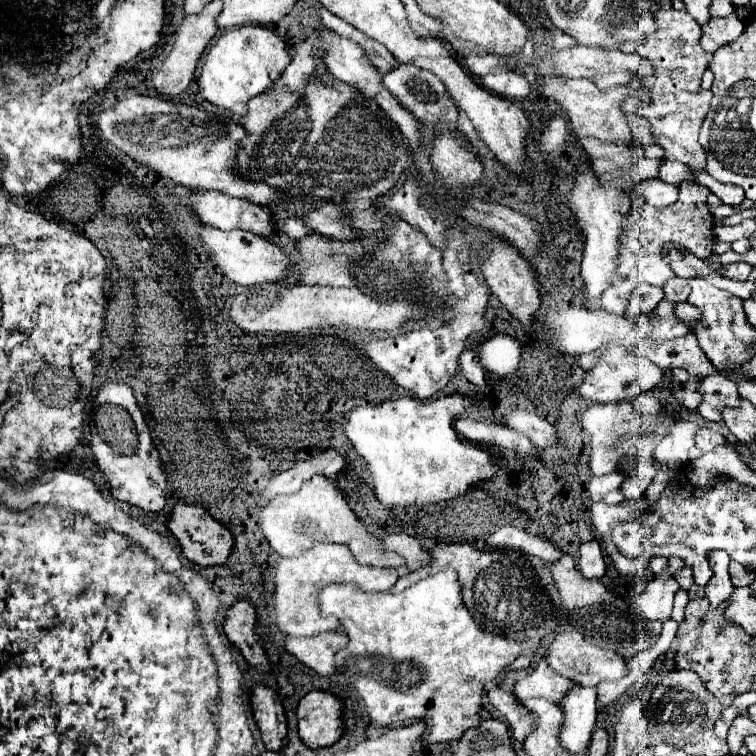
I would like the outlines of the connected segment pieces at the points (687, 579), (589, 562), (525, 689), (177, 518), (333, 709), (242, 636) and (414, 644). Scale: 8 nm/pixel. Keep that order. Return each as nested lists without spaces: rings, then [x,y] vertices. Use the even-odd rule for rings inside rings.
[[[682,568],[682,570],[678,570],[676,574],[674,574],[674,578],[676,578],[676,582],[680,584],[680,588],[690,588],[692,584],[694,584],[694,574],[692,574],[692,568]]]
[[[590,540],[580,544],[580,558],[578,558],[578,570],[584,578],[600,578],[606,572],[606,560],[602,554],[602,548],[598,540]]]
[[[540,660],[538,668],[516,684],[514,694],[518,698],[544,698],[560,706],[560,698],[564,698],[564,694],[572,690],[572,682],[574,680],[556,674],[546,660]]]
[[[176,504],[170,520],[168,520],[168,528],[170,532],[178,538],[184,556],[200,566],[220,566],[226,564],[232,546],[234,546],[234,538],[230,534],[230,530],[220,524],[218,520],[214,520],[202,506],[192,506],[192,504]]]
[[[312,690],[298,704],[298,734],[308,748],[326,748],[344,734],[344,704],[330,692]]]
[[[240,600],[228,610],[224,632],[230,638],[230,642],[240,648],[250,666],[258,670],[262,668],[262,672],[270,672],[272,664],[266,656],[264,646],[260,644],[260,638],[256,636],[256,622],[256,608],[250,602]]]
[[[446,568],[400,594],[364,592],[354,584],[334,584],[318,596],[324,616],[336,616],[342,622],[342,632],[350,636],[344,650],[336,654],[338,672],[344,672],[360,690],[368,714],[380,726],[404,720],[424,720],[430,725],[428,742],[458,740],[468,728],[480,724],[482,694],[486,684],[494,682],[518,656],[520,644],[502,634],[492,634],[480,628],[462,600],[458,574]]]

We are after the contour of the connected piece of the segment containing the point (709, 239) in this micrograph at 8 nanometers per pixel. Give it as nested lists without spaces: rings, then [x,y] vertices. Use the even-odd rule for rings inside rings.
[[[682,182],[679,186],[678,200],[662,210],[657,210],[656,221],[656,213],[653,215],[653,211],[651,213],[648,210],[650,208],[640,206],[640,210],[636,210],[636,212],[632,212],[632,208],[630,209],[630,214],[623,222],[623,232],[619,237],[617,274],[621,276],[622,280],[616,280],[613,288],[607,288],[602,292],[600,310],[607,310],[609,313],[626,317],[628,300],[638,286],[650,284],[650,286],[663,288],[664,282],[674,278],[674,272],[670,270],[670,266],[660,258],[660,248],[664,242],[682,242],[694,256],[698,256],[702,260],[706,260],[712,254],[712,246],[714,246],[712,214],[708,212],[706,201],[710,190],[700,184],[688,184],[687,182]]]

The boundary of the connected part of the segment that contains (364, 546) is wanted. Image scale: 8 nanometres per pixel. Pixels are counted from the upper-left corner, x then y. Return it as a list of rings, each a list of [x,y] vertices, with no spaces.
[[[314,476],[310,482],[306,482],[298,492],[288,494],[288,496],[278,496],[274,498],[262,512],[260,512],[260,528],[274,548],[276,554],[280,556],[296,556],[304,548],[310,548],[316,540],[328,538],[328,542],[334,544],[346,544],[350,546],[354,558],[360,564],[370,564],[370,566],[404,566],[404,558],[398,554],[386,552],[380,546],[380,538],[362,524],[362,520],[356,516],[352,506],[346,502],[342,490],[338,484],[334,484],[326,476]]]

